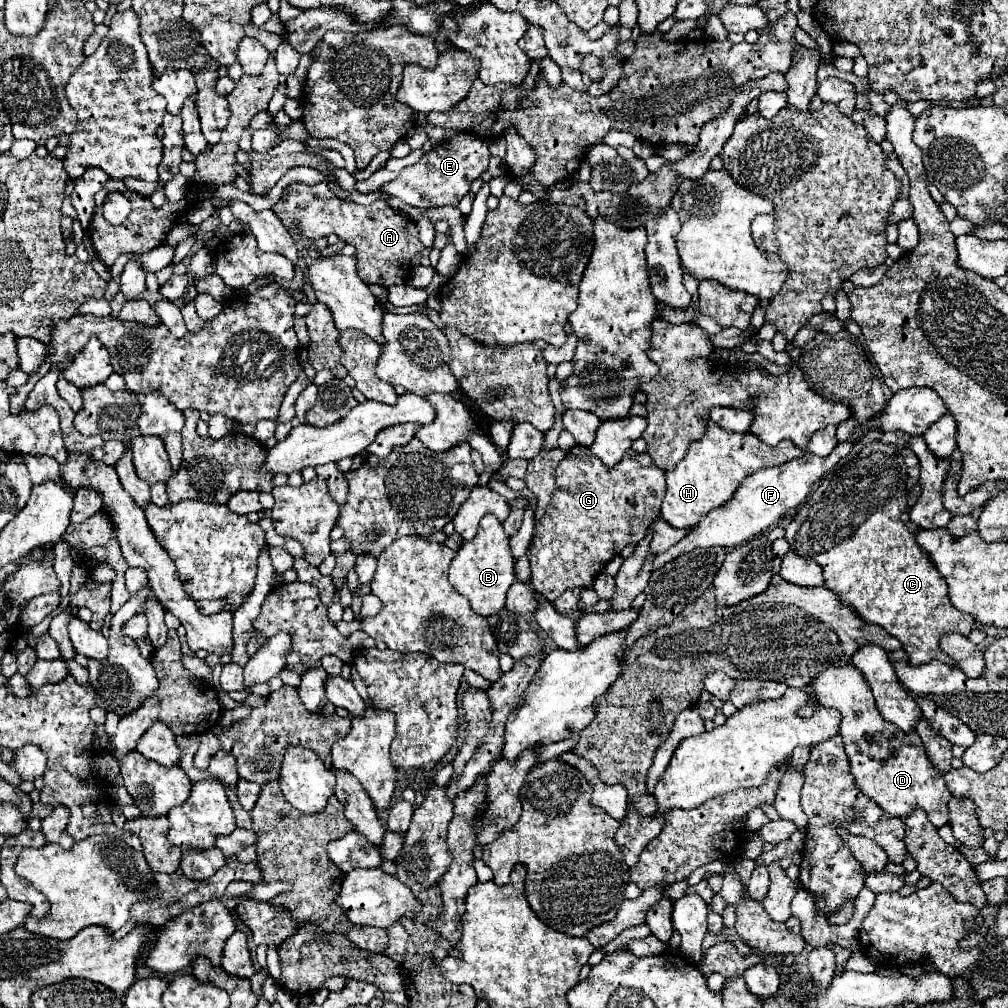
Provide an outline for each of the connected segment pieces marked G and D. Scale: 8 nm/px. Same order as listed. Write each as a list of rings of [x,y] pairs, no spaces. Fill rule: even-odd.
[[[574,446],[572,450],[568,450],[566,458],[556,468],[556,490],[552,494],[550,506],[546,508],[546,514],[538,522],[534,532],[534,544],[530,550],[532,586],[550,602],[554,602],[564,590],[588,588],[624,546],[638,544],[648,534],[650,520],[660,514],[664,492],[664,472],[656,468],[654,460],[648,454],[628,450],[614,468],[606,468],[598,458],[590,454],[586,446]]]
[[[854,664],[840,668],[830,666],[826,672],[812,678],[808,688],[822,706],[842,712],[840,736],[846,746],[856,786],[866,796],[878,802],[878,806],[890,816],[902,818],[916,808],[922,808],[936,828],[948,824],[948,800],[952,794],[946,788],[942,774],[938,774],[930,762],[920,736],[916,730],[902,732],[880,716],[872,698],[872,690]]]

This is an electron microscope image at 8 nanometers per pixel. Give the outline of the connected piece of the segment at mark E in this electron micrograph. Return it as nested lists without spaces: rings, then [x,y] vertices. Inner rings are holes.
[[[456,134],[442,146],[426,152],[416,164],[406,166],[400,176],[380,188],[388,196],[396,196],[410,206],[456,206],[468,192],[470,184],[488,168],[488,146],[474,134]]]

